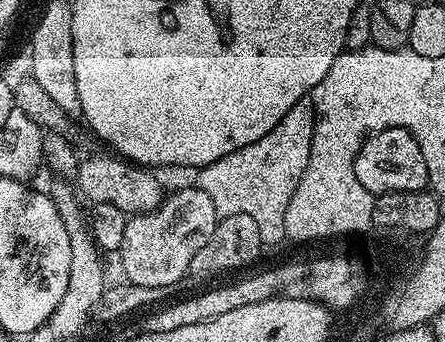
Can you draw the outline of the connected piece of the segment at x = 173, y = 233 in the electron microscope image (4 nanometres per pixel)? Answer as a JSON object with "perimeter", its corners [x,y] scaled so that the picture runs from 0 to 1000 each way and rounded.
{"perimeter":[[[445,544],[429,547],[371,570],[353,617],[306,626],[285,646],[274,749],[290,833],[375,848],[425,804],[431,757],[463,716],[490,646],[481,591]]]}

